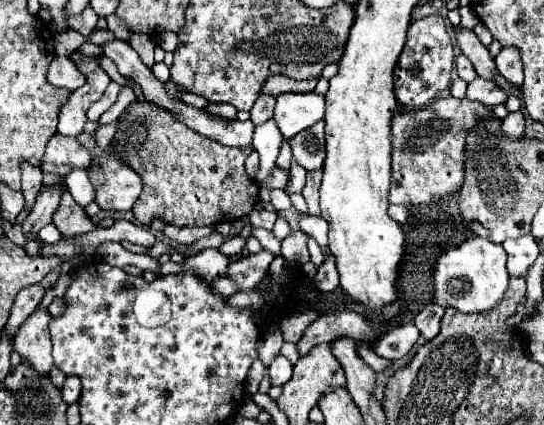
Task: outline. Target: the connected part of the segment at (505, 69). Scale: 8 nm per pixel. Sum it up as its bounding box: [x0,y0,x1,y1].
[496,48,524,86]

